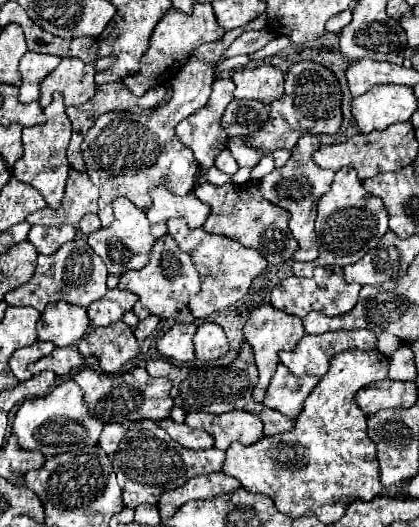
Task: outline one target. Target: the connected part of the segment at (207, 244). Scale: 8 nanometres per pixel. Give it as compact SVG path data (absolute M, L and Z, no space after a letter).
M173 218L167 222L167 226L177 246L191 254L201 278L201 290L189 300L189 308L195 318L207 318L213 312L221 312L237 304L247 294L251 282L267 268L267 260L261 254L257 254L253 248L241 246L237 240L207 234L203 228L191 230L183 218Z

